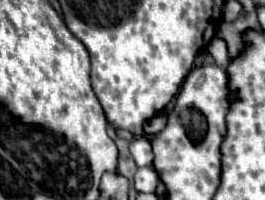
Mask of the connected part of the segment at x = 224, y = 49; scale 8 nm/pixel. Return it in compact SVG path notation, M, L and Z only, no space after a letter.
M213 38L207 46L208 53L216 60L217 65L227 66L229 62L228 47L225 41L220 38Z

